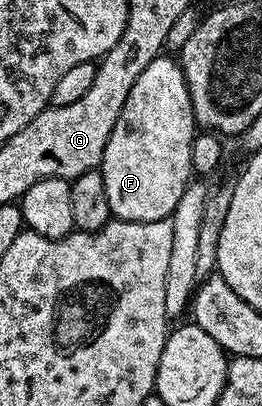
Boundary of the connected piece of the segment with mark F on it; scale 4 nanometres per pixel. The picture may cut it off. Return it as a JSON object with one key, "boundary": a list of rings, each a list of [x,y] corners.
{"boundary":[[[168,54],[155,56],[150,66],[146,66],[146,70],[138,74],[138,82],[130,86],[130,94],[126,94],[126,106],[122,106],[118,122],[114,122],[114,130],[100,159],[99,171],[102,182],[106,182],[106,199],[110,202],[110,210],[115,219],[126,222],[158,222],[171,217],[172,211],[178,206],[178,198],[182,198],[194,176],[190,146],[197,131],[190,90],[184,71],[180,69],[179,59]]]}

